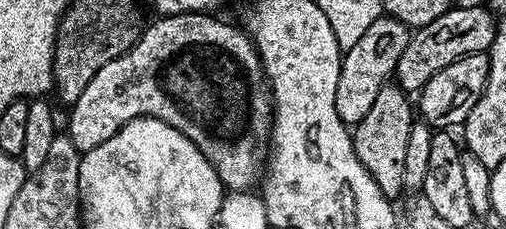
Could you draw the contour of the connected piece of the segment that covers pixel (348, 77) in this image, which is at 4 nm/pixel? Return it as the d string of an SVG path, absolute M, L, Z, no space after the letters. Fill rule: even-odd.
M382 16L376 19L365 30L353 47L342 54L341 71L337 75L337 115L349 127L354 127L365 119L369 107L373 107L373 99L377 99L377 91L388 84L389 78L397 67L397 59L401 59L401 51L405 51L405 43L409 43L412 30L396 17Z

